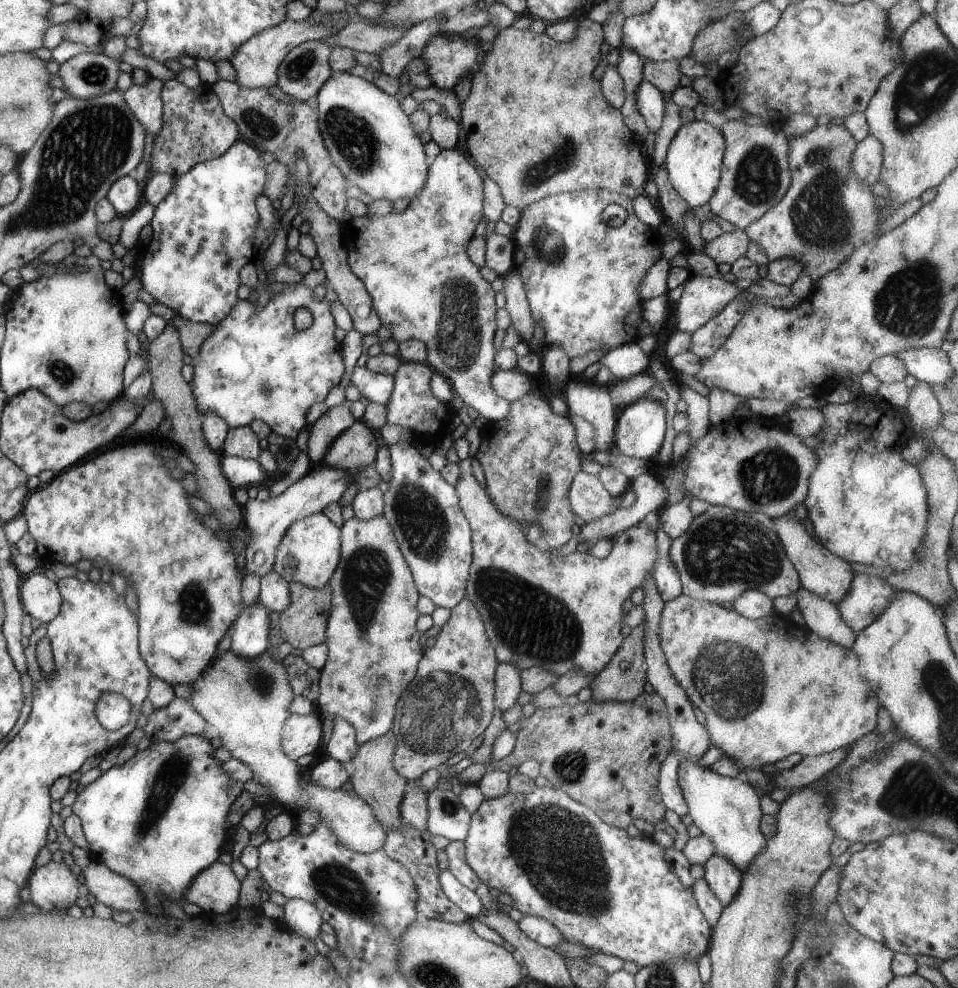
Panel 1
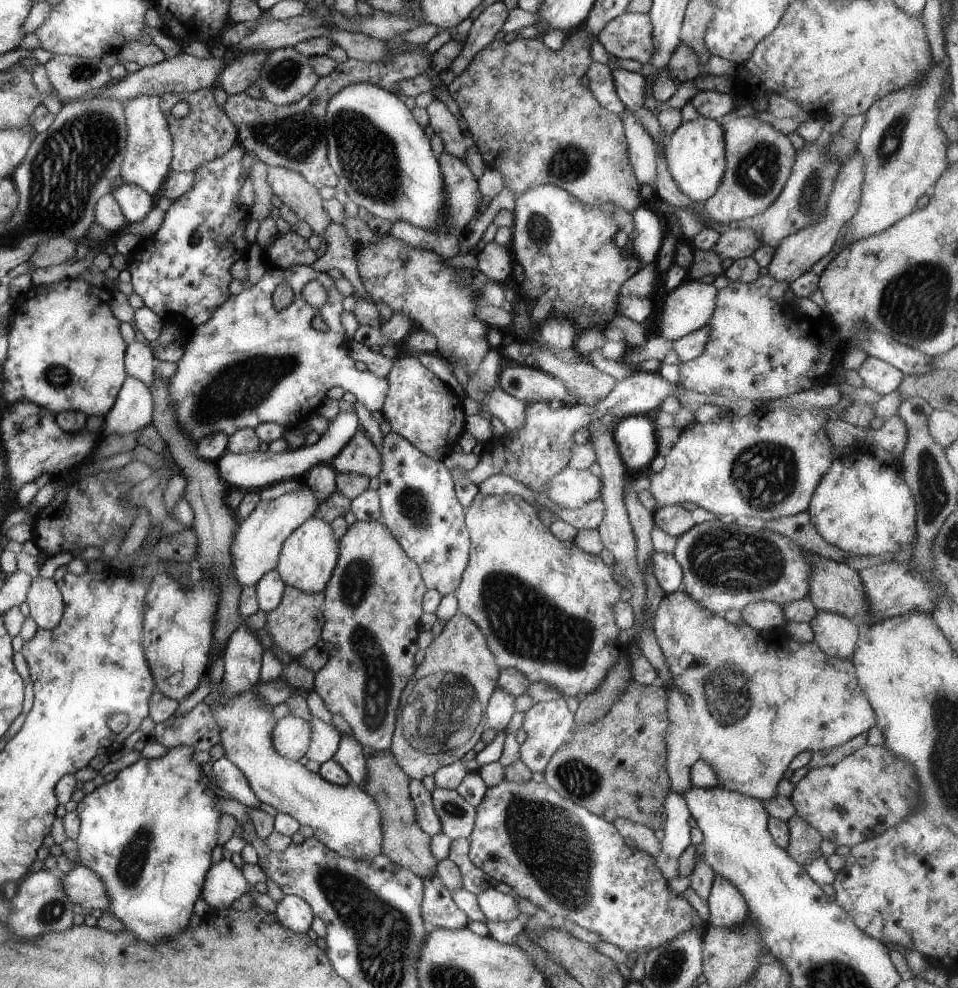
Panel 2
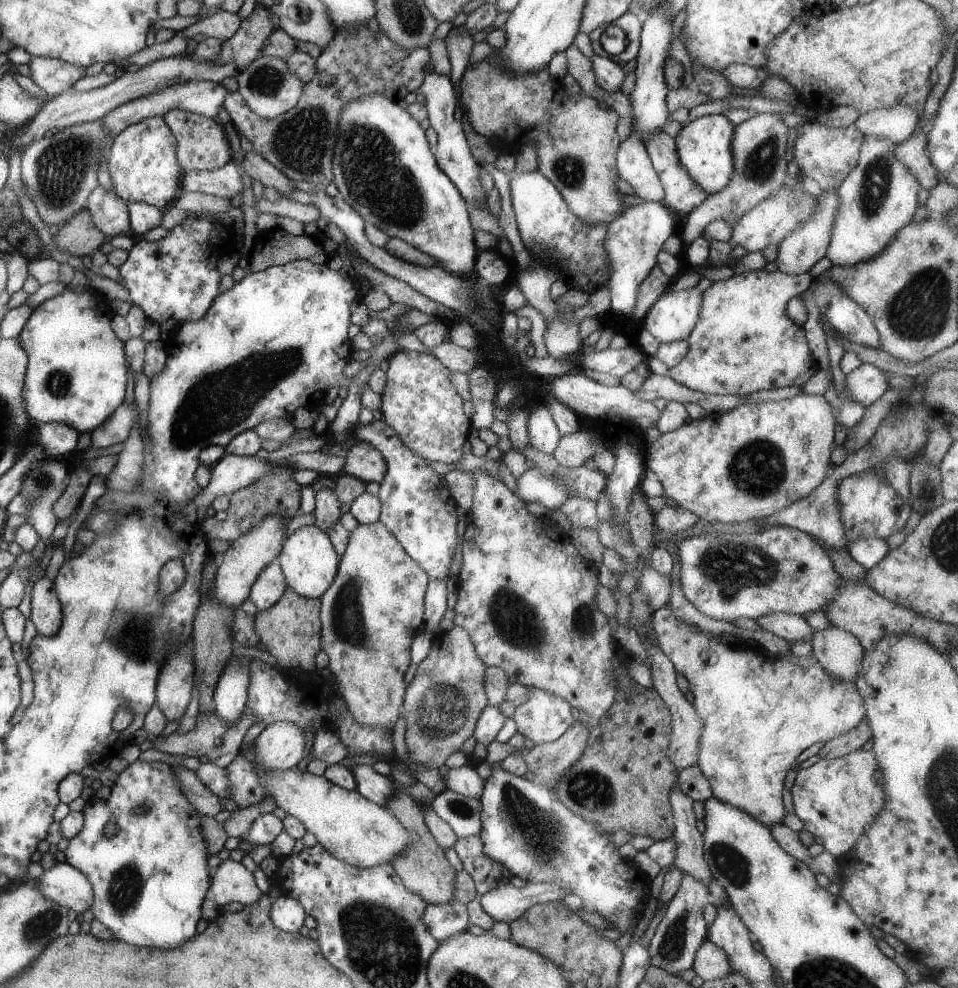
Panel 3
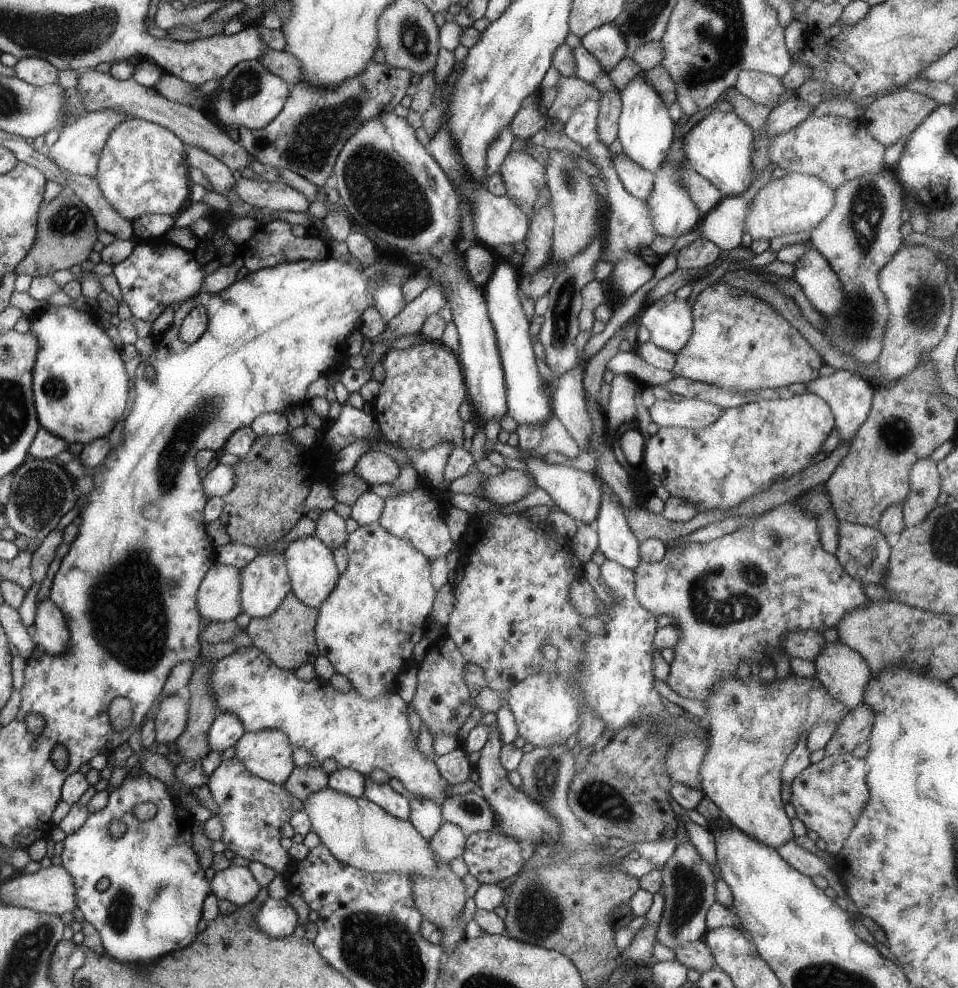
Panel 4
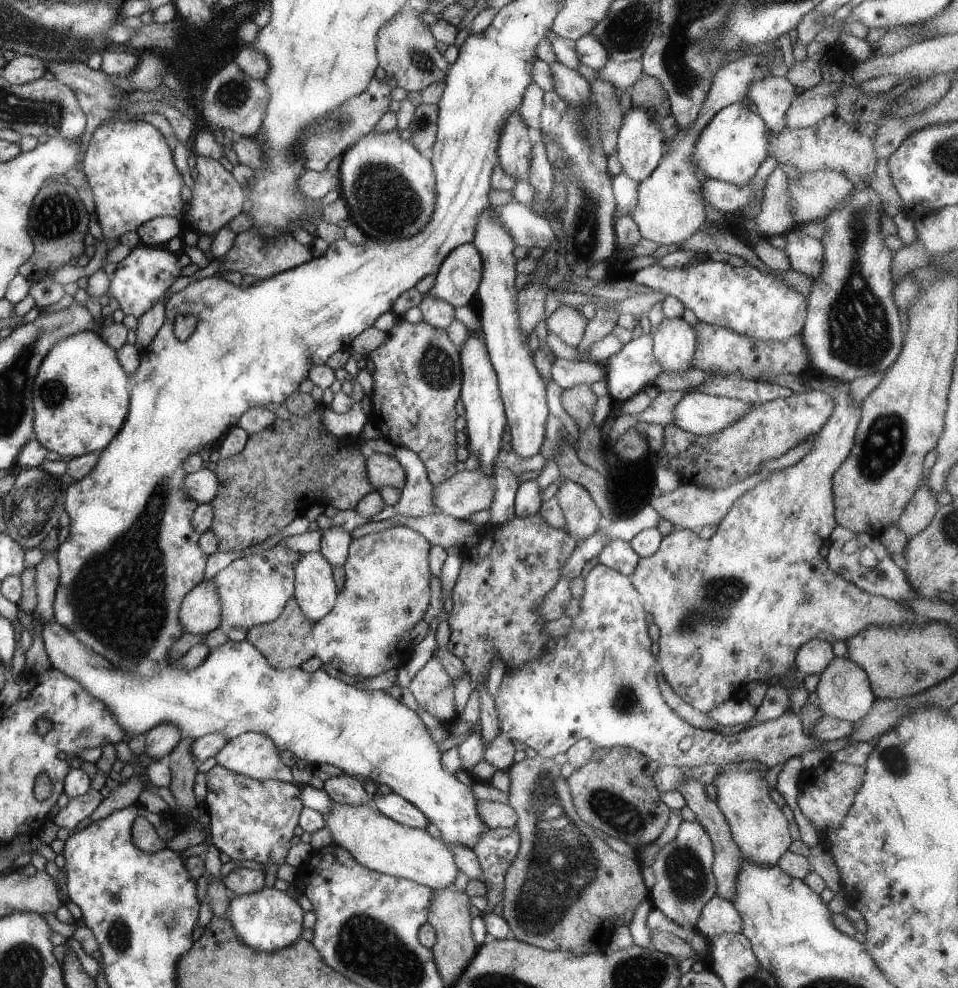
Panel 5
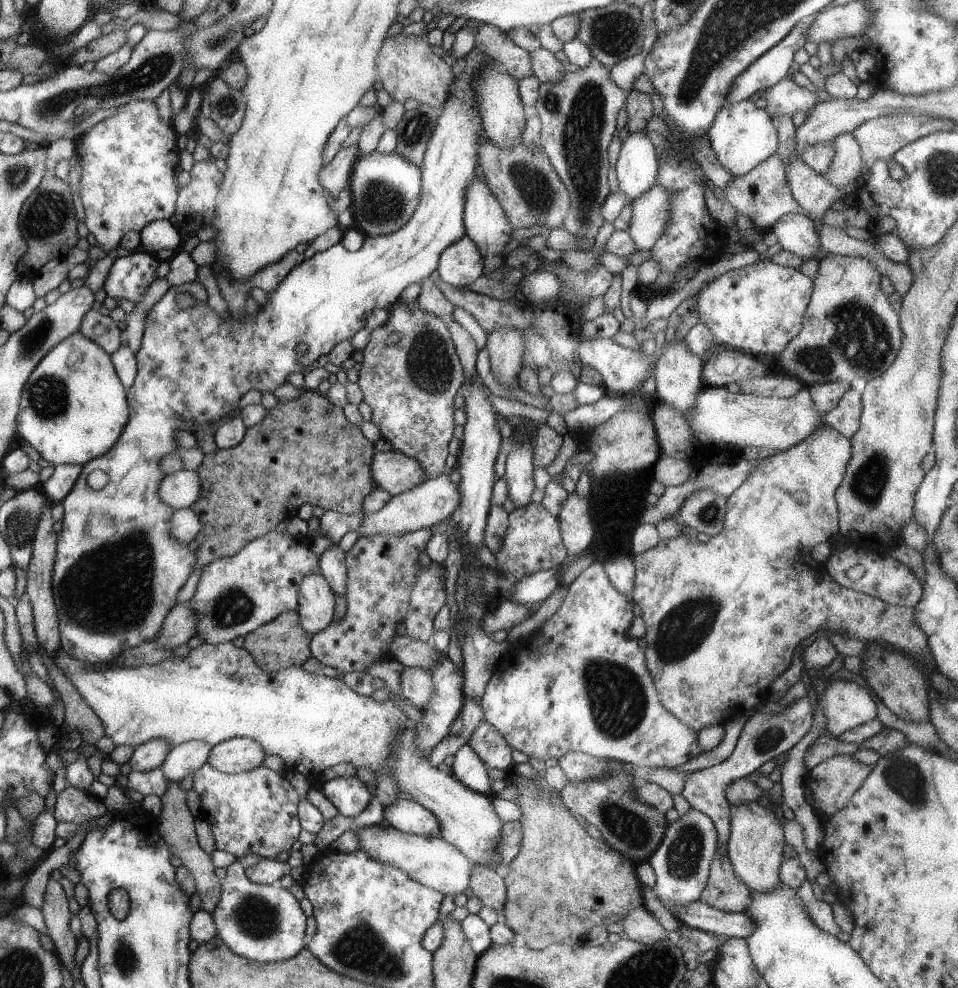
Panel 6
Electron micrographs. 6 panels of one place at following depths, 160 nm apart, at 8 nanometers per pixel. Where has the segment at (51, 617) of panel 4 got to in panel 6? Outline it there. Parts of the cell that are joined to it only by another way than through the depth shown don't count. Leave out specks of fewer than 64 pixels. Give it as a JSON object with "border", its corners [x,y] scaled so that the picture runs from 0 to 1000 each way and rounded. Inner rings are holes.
{"border":[[[242,649],[237,650],[237,651],[232,651],[232,652],[221,652],[221,651],[212,651],[209,654],[207,654],[205,657],[200,657],[197,664],[194,666],[182,664],[180,666],[176,666],[175,668],[169,669],[167,672],[164,673],[150,673],[147,675],[135,675],[134,673],[123,673],[123,672],[106,672],[106,671],[92,671],[90,669],[80,667],[77,663],[74,663],[73,661],[70,661],[67,657],[63,656],[63,658],[57,662],[56,666],[52,666],[53,668],[56,668],[57,673],[71,685],[71,688],[79,695],[79,698],[84,701],[84,704],[92,712],[92,715],[100,722],[100,725],[106,730],[108,736],[110,737],[110,743],[113,744],[121,754],[138,754],[139,756],[143,756],[145,753],[154,751],[156,749],[161,749],[161,748],[171,748],[171,749],[176,749],[178,751],[180,755],[187,754],[188,752],[196,752],[198,750],[213,750],[216,751],[217,753],[220,753],[221,755],[225,755],[227,753],[234,752],[237,749],[243,748],[244,746],[261,746],[264,747],[265,749],[268,749],[271,753],[273,753],[275,757],[278,759],[279,763],[290,763],[290,765],[294,766],[294,769],[297,771],[299,777],[309,777],[309,774],[315,773],[315,775],[319,775],[319,777],[323,777],[325,779],[325,789],[333,788],[336,785],[336,782],[344,776],[348,776],[349,774],[354,774],[355,772],[363,772],[366,773],[367,775],[371,775],[372,779],[374,777],[386,777],[388,781],[390,781],[392,784],[397,782],[405,782],[407,781],[410,786],[412,787],[412,790],[414,791],[415,798],[418,801],[424,802],[428,808],[432,812],[435,812],[436,814],[439,814],[443,818],[446,818],[453,826],[456,826],[457,832],[458,832],[458,846],[461,847],[468,854],[471,854],[474,856],[474,858],[477,858],[484,866],[487,866],[495,874],[502,874],[502,876],[511,876],[513,877],[513,868],[515,865],[515,860],[518,858],[518,855],[522,852],[523,849],[523,844],[524,844],[524,839],[526,833],[524,832],[524,829],[521,828],[521,826],[518,824],[518,821],[516,820],[516,817],[514,816],[514,806],[508,805],[508,804],[503,804],[502,802],[493,800],[491,797],[487,797],[483,791],[480,791],[480,788],[477,788],[473,783],[466,783],[463,780],[458,779],[455,774],[452,774],[449,771],[448,765],[447,764],[442,764],[441,760],[437,760],[437,757],[435,756],[435,735],[434,731],[427,729],[426,725],[422,722],[422,719],[420,717],[415,716],[412,712],[409,710],[403,709],[400,711],[394,711],[391,707],[389,707],[387,704],[383,705],[380,703],[375,703],[374,701],[367,699],[358,689],[358,687],[355,687],[352,685],[349,681],[342,681],[342,680],[329,680],[329,681],[322,681],[322,679],[318,679],[316,675],[301,675],[297,676],[296,678],[287,680],[287,681],[282,681],[278,680],[277,677],[272,675],[266,668],[265,664],[261,662],[255,655],[246,655]]]}

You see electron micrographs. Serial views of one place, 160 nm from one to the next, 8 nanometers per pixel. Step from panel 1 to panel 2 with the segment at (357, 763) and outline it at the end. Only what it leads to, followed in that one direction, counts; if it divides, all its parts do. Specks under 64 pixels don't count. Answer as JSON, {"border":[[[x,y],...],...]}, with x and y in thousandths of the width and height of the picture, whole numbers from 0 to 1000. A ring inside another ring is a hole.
{"border":[[[408,758],[392,760],[382,768],[383,788],[379,798],[397,817],[400,840],[399,860],[406,869],[419,878],[428,880],[441,891],[455,886],[456,870],[449,860],[449,847],[434,832],[433,816],[428,803],[429,787],[415,775]]]}

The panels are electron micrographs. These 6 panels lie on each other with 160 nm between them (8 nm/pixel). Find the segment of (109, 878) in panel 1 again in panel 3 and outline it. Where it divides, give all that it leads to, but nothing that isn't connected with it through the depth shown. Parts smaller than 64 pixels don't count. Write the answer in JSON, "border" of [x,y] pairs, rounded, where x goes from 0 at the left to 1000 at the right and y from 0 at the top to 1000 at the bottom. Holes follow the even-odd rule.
{"border":[[[59,873],[35,894],[55,912],[69,919],[75,919],[82,925],[95,918],[97,899],[91,887],[85,881],[71,873]]]}

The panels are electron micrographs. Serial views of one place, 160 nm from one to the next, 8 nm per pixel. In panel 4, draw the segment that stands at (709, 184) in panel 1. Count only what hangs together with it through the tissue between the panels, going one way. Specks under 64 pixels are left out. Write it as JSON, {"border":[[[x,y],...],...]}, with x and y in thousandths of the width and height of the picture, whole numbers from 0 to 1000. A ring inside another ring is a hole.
{"border":[[[766,112],[741,114],[713,138],[713,153],[720,172],[740,182],[756,199],[775,196],[785,186],[788,137]]]}

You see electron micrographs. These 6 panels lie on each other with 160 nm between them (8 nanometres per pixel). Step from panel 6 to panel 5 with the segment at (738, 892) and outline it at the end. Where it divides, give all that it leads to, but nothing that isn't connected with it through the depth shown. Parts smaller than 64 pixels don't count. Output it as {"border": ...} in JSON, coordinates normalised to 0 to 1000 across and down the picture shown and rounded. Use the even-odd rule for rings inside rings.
{"border":[[[718,786],[714,788],[707,798],[712,806],[716,809],[716,814],[720,820],[723,820],[728,826],[728,831],[735,837],[735,840],[742,848],[746,867],[744,870],[744,884],[748,893],[748,905],[751,908],[763,912],[766,909],[766,904],[769,898],[769,887],[773,876],[773,862],[765,849],[760,831],[747,811],[743,811],[737,805],[736,794],[730,789]]]}

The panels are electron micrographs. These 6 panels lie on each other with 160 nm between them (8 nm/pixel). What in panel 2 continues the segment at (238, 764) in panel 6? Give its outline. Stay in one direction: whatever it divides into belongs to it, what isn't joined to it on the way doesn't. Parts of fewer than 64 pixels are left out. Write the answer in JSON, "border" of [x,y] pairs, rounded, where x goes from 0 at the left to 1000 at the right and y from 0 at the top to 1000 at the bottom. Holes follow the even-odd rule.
{"border":[[[303,723],[289,731],[283,744],[287,757],[295,766],[311,770],[324,755],[325,733],[314,726]]]}

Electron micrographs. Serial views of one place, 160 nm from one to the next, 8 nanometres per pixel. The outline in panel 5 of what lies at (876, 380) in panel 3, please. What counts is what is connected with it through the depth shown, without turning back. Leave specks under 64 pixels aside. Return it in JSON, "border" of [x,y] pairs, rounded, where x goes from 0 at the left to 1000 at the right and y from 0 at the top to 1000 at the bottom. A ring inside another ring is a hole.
{"border":[[[816,380],[813,382],[808,382],[803,387],[804,388],[810,388],[811,390],[824,393],[825,395],[828,395],[829,397],[840,397],[846,395],[852,395],[852,396],[858,396],[859,398],[863,398],[867,401],[868,404],[871,404],[871,415],[868,416],[868,419],[866,420],[866,423],[864,424],[864,427],[853,437],[853,439],[848,442],[850,446],[850,453],[848,454],[848,457],[844,457],[839,465],[835,466],[834,469],[828,470],[826,473],[820,473],[816,476],[810,476],[808,477],[800,486],[796,486],[793,488],[793,490],[789,491],[789,494],[786,494],[785,496],[782,496],[781,498],[778,498],[765,511],[764,514],[758,519],[758,522],[754,523],[754,526],[751,528],[748,532],[748,537],[745,543],[742,543],[739,547],[733,547],[728,539],[722,538],[720,535],[708,535],[701,537],[699,540],[696,540],[692,546],[690,547],[689,555],[680,563],[680,564],[668,564],[667,570],[665,571],[664,577],[657,583],[658,587],[660,588],[660,591],[662,592],[662,595],[668,600],[669,607],[671,608],[671,612],[673,615],[673,618],[676,620],[681,620],[681,626],[683,626],[683,632],[687,634],[689,637],[690,643],[688,644],[688,647],[686,648],[688,650],[688,662],[687,662],[687,668],[691,675],[691,680],[693,682],[694,688],[699,692],[699,694],[703,696],[704,700],[708,702],[710,705],[713,706],[714,710],[718,711],[720,715],[723,715],[727,717],[727,719],[731,719],[731,721],[738,722],[740,719],[743,719],[745,716],[748,716],[751,713],[763,711],[766,709],[766,706],[769,706],[770,704],[773,704],[775,700],[779,701],[779,693],[785,689],[788,688],[794,688],[795,690],[801,691],[808,691],[809,689],[816,690],[817,695],[822,697],[825,702],[827,702],[827,698],[833,698],[833,692],[831,694],[827,694],[827,690],[829,690],[829,680],[831,680],[830,685],[832,685],[835,688],[835,682],[832,678],[832,674],[830,671],[830,662],[832,661],[832,658],[838,653],[841,652],[844,648],[848,648],[850,646],[856,647],[857,649],[865,650],[866,652],[870,652],[870,650],[873,649],[881,649],[885,648],[888,644],[891,644],[895,640],[898,640],[900,637],[903,637],[905,634],[908,633],[943,633],[946,631],[966,631],[967,629],[971,628],[965,628],[962,624],[958,624],[957,621],[954,618],[951,618],[950,616],[947,616],[946,614],[943,614],[939,611],[935,611],[932,607],[924,606],[921,604],[918,604],[916,602],[909,602],[907,599],[901,598],[899,595],[896,595],[892,591],[886,590],[884,587],[881,587],[876,581],[873,581],[863,570],[863,565],[859,564],[856,561],[857,553],[863,549],[863,545],[866,543],[866,539],[873,534],[874,528],[872,525],[872,512],[871,512],[871,505],[870,505],[870,490],[868,490],[868,483],[871,478],[875,476],[875,473],[880,469],[880,466],[884,465],[884,462],[887,460],[887,456],[889,455],[889,452],[892,448],[892,441],[894,436],[901,418],[899,409],[897,410],[891,404],[890,401],[887,399],[887,393],[888,390],[881,389],[881,387],[875,387],[873,384],[866,383],[866,382],[854,382],[851,383],[849,386],[846,385],[846,390],[842,390],[840,387],[843,387],[844,384],[842,382],[839,382],[837,380]]]}

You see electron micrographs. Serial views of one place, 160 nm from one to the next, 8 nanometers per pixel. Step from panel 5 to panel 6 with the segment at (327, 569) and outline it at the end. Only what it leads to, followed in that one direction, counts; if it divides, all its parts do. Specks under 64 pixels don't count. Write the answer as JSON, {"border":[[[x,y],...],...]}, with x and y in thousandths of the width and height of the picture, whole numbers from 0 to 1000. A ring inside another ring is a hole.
{"border":[[[330,578],[316,583],[311,596],[313,632],[325,644],[340,636],[350,620],[350,599],[340,584]]]}

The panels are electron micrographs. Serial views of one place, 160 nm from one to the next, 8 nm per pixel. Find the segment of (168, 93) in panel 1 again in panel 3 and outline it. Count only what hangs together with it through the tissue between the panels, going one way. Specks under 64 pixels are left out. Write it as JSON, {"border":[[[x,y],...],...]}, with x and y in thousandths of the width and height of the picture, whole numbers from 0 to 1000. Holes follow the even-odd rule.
{"border":[[[187,109],[176,111],[169,119],[184,141],[186,166],[192,172],[222,173],[232,170],[242,162],[243,155],[238,138],[228,119],[217,119]]]}

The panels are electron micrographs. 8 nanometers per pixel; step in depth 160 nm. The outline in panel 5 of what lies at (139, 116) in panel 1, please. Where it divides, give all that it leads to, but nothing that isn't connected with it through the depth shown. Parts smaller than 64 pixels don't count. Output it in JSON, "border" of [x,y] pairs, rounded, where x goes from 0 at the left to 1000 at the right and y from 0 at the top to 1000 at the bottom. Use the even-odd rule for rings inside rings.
{"border":[[[148,119],[127,122],[115,120],[97,135],[89,153],[85,172],[99,202],[99,217],[113,242],[112,257],[133,235],[163,220],[178,219],[190,223],[190,178],[182,166],[169,134]]]}

